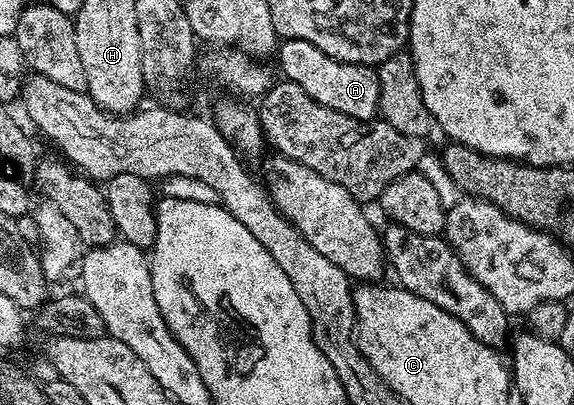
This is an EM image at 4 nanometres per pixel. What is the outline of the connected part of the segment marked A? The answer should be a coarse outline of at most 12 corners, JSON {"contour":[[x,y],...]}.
{"contour":[[306,39],[279,42],[280,69],[310,99],[354,119],[380,111],[371,65]]}

